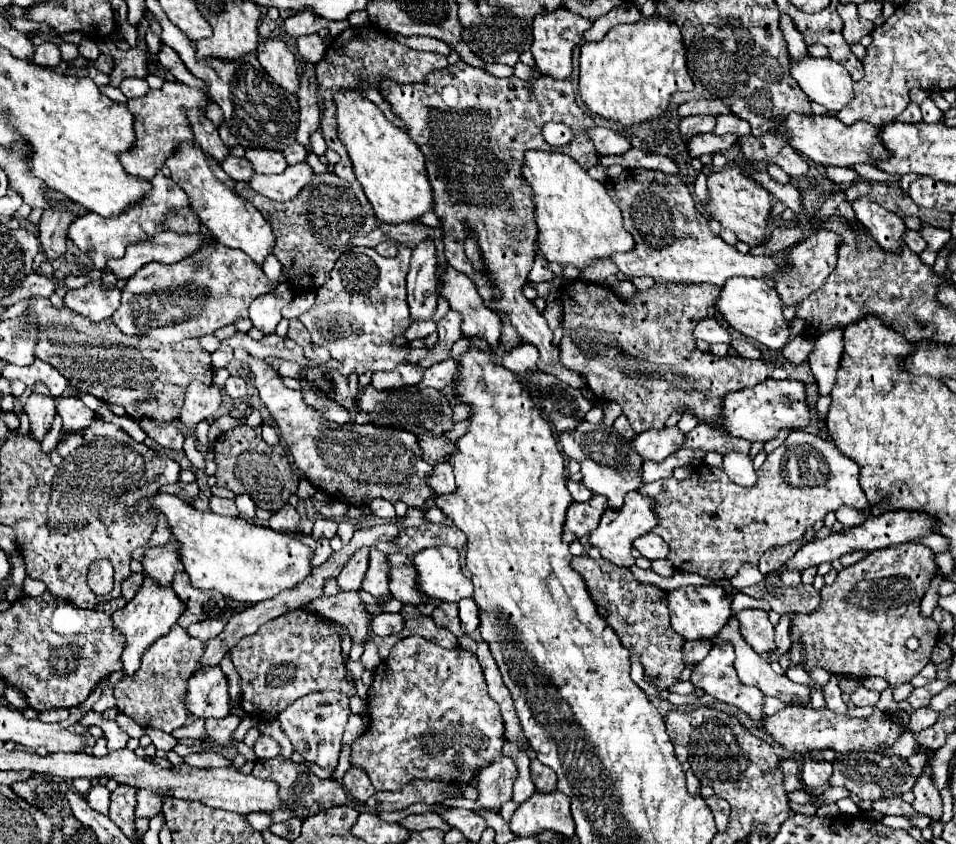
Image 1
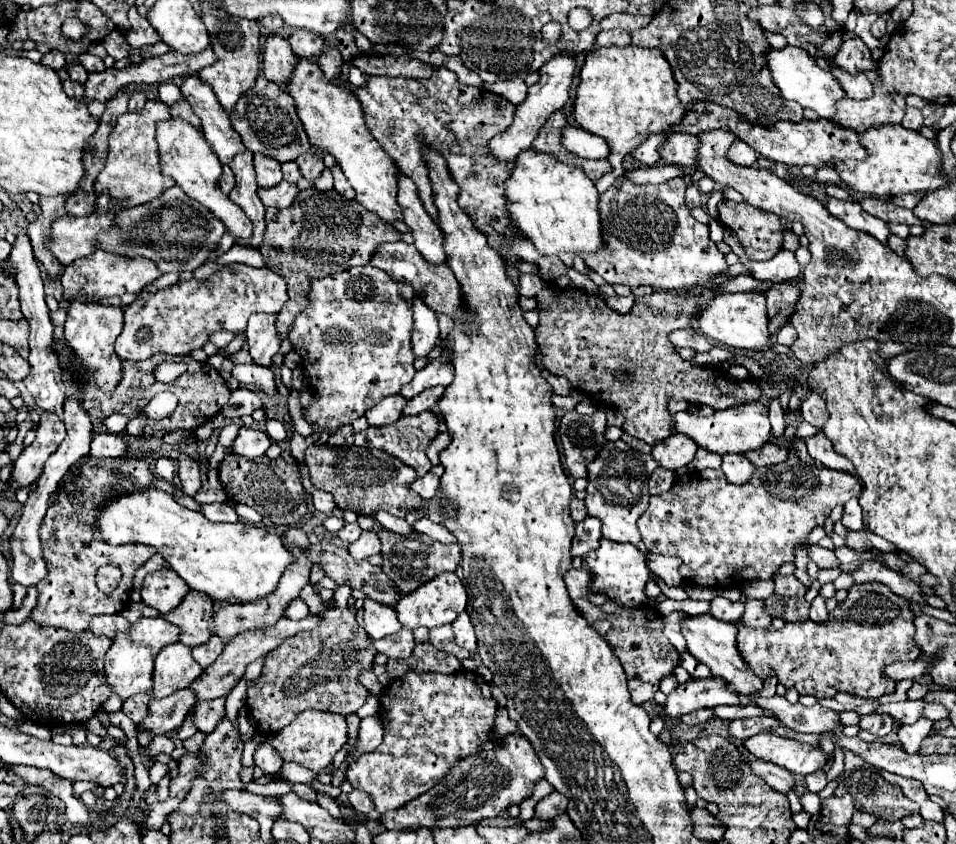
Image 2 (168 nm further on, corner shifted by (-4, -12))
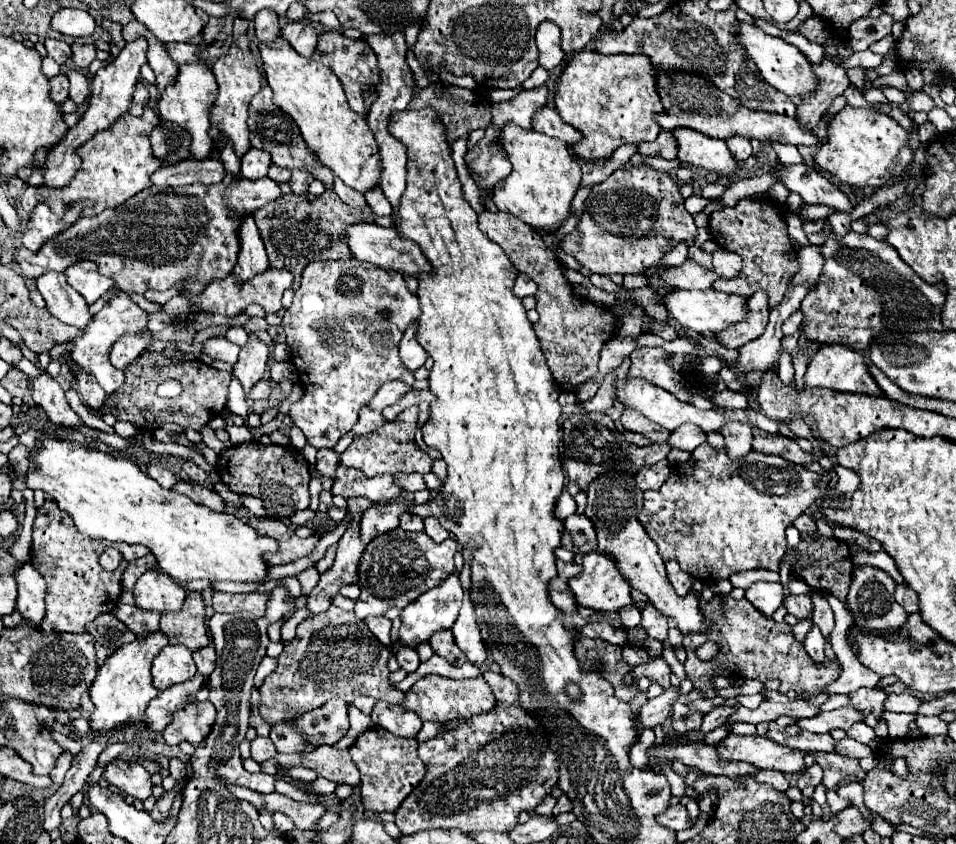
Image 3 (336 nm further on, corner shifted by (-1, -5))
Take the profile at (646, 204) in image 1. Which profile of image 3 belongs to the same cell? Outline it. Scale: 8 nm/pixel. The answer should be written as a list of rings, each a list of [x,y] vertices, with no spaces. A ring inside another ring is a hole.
[[[627,166],[615,170],[607,180],[597,184],[589,198],[585,200],[583,216],[575,228],[575,232],[567,234],[563,242],[559,244],[561,250],[571,254],[581,262],[581,266],[589,268],[597,274],[643,274],[645,270],[657,266],[661,258],[671,252],[677,244],[685,242],[687,246],[693,246],[697,238],[697,226],[693,216],[683,206],[683,196],[679,194],[679,184],[667,174],[657,172],[649,166]]]

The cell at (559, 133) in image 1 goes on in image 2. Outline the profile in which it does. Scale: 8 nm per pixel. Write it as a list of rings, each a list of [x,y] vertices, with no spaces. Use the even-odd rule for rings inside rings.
[[[566,125],[566,131],[562,131],[562,145],[576,157],[606,159],[610,155],[608,143],[602,137],[592,135],[588,131],[572,127],[572,125]]]

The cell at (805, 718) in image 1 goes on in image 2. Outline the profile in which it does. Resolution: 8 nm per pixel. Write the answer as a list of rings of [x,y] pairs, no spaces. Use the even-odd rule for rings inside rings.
[[[758,733],[742,743],[754,757],[780,765],[792,775],[808,775],[824,767],[828,755],[818,745],[798,743],[794,739],[778,737],[774,733]]]

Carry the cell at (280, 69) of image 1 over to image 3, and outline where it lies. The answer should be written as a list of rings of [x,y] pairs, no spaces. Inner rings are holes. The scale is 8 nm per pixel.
[[[261,10],[255,20],[255,34],[257,34],[257,40],[263,42],[263,44],[271,44],[271,40],[279,40],[281,38],[281,26],[279,26],[279,18],[275,12],[271,10]]]

